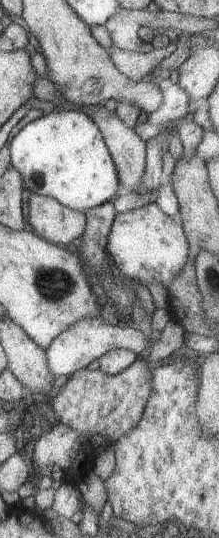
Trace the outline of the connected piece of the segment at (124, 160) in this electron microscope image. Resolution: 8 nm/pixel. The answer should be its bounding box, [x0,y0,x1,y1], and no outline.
[90,104,146,192]

